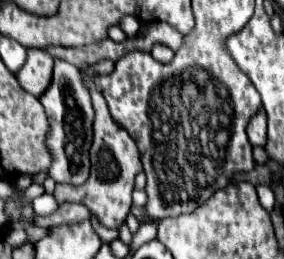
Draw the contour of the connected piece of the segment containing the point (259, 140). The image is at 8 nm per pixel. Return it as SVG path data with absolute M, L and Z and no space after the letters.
M260 107L258 113L248 123L248 139L252 145L264 145L266 143L266 121L268 121L268 117L266 117L264 109Z

